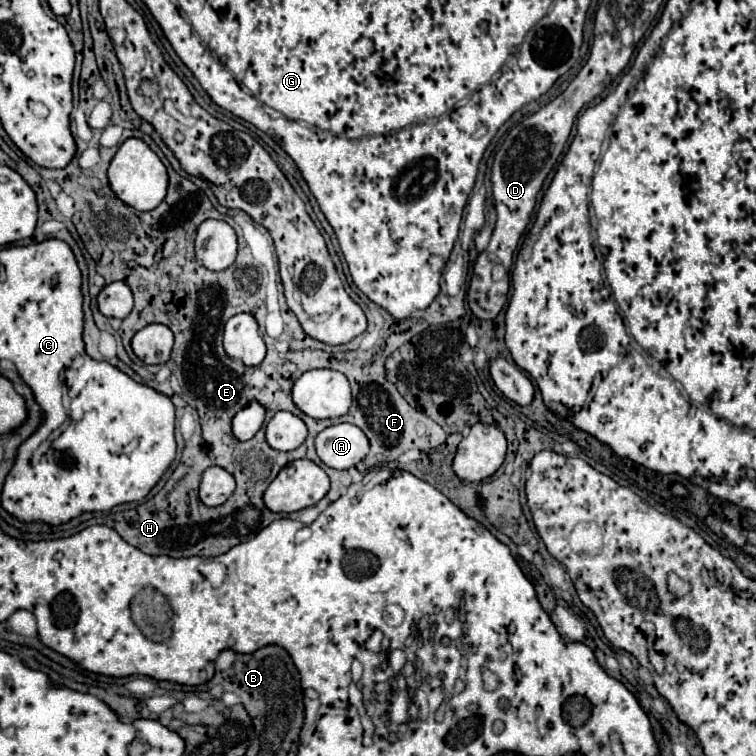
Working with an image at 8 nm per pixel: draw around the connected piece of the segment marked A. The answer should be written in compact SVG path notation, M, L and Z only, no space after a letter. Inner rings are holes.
M338 423L322 429L316 437L318 457L332 469L350 469L360 463L370 449L364 431L352 423Z

